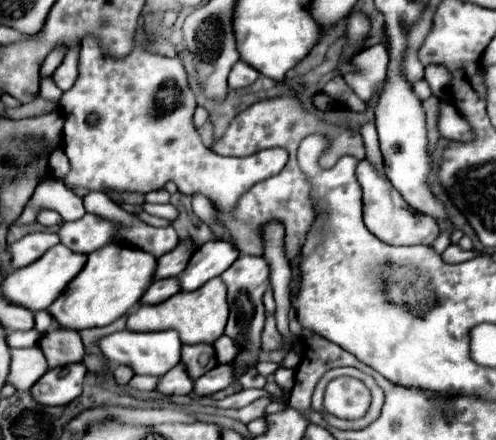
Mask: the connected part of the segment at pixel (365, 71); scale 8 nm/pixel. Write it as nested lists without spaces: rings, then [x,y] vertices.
[[[376,44],[372,48],[366,48],[358,52],[352,58],[354,66],[360,68],[360,74],[354,76],[354,72],[344,74],[346,84],[366,102],[374,96],[374,88],[378,84],[384,84],[384,78],[387,76],[389,56],[384,44]]]

